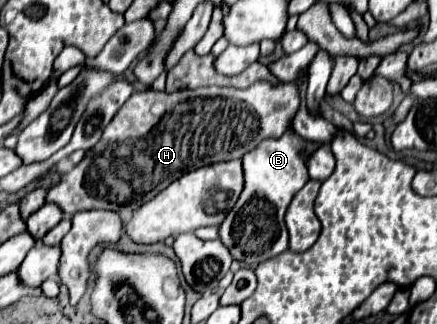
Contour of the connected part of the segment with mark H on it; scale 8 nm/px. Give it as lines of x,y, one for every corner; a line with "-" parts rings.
260,81
248,89
204,87
192,91
184,89
172,95
150,89
136,91
114,115
114,119
104,129
100,141
84,155
84,159
70,173
62,173
60,183
48,191
46,201
56,203
68,217
88,209
110,209
118,211
122,219
128,219
134,209
154,199
164,187
168,187
174,179
188,173
190,169
196,169
200,165
212,165
218,161
240,159
244,153
252,151
262,139
280,137
290,125
298,107
298,87
292,83
270,85
266,81

